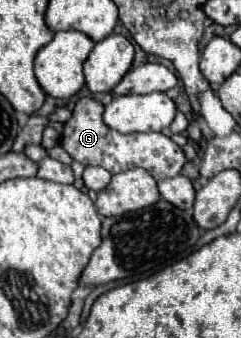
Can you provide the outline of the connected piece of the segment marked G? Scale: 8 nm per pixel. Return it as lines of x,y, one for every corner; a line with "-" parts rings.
77,99
71,119
65,123
65,129
61,133
61,147
73,157
73,161
79,161
83,165
99,165
107,169
109,173
121,173
127,169
141,167
151,173
155,181
163,181
169,177
179,175
181,167
185,165
185,155
181,147
177,147
167,135
163,133
129,133
123,135
119,131
109,129
103,123
103,103
93,99

